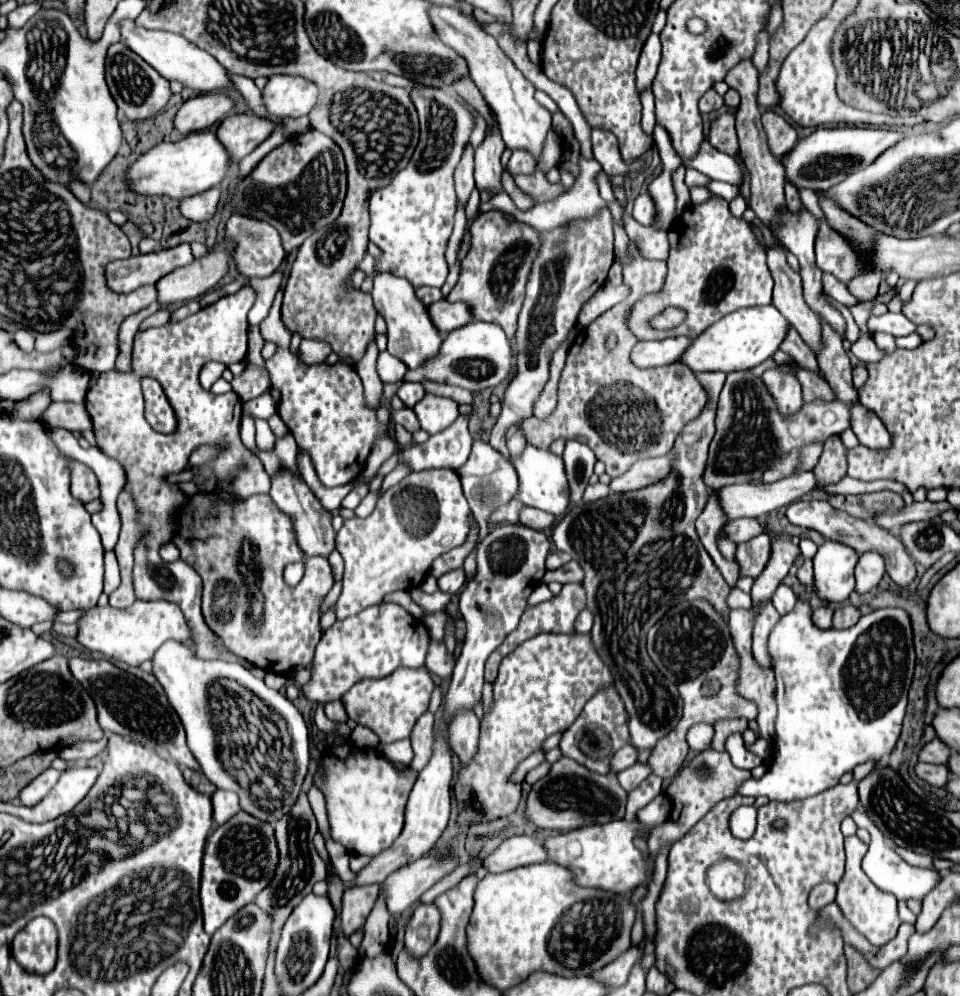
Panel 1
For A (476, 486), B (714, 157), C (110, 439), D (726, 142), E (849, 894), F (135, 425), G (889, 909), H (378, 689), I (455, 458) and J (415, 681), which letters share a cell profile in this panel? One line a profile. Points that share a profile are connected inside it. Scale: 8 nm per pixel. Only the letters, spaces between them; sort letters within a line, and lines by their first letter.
A
B
C F
D
E G
H J
I

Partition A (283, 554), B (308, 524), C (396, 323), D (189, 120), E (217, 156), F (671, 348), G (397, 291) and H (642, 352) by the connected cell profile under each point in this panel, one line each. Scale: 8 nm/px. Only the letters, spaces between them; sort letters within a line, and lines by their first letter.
A
B
C G
D
E
F H

